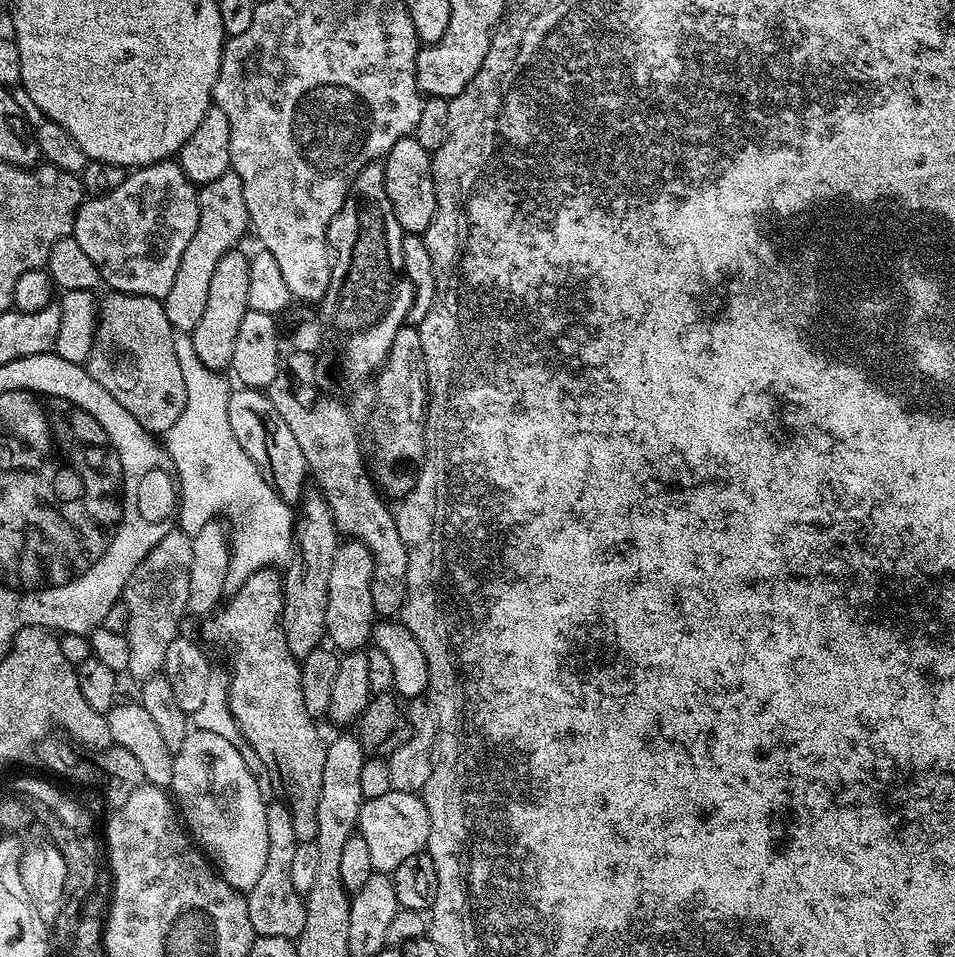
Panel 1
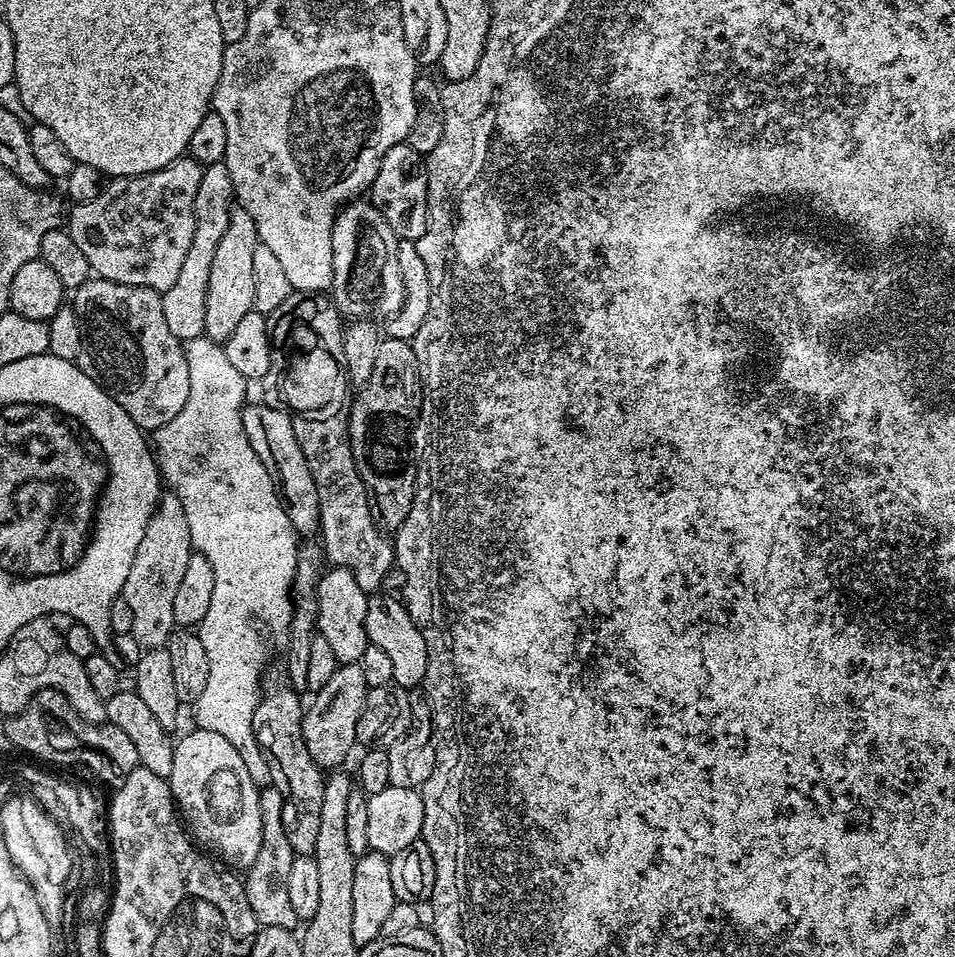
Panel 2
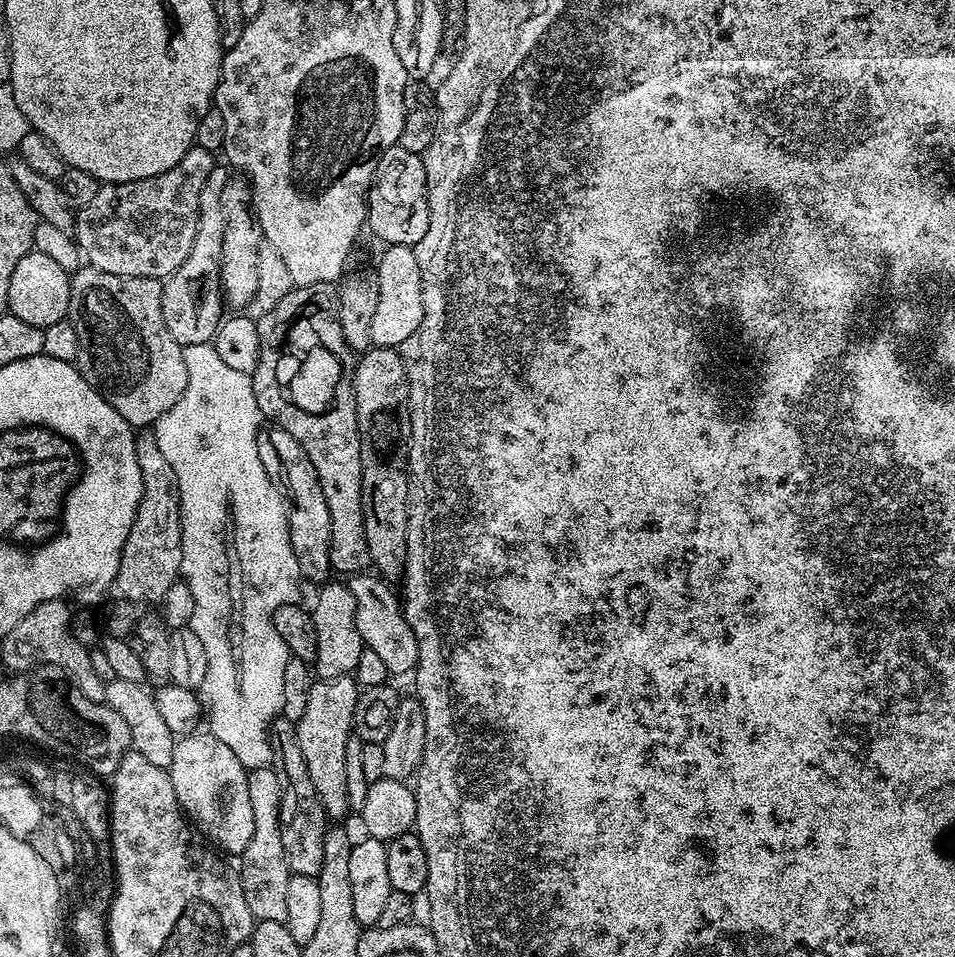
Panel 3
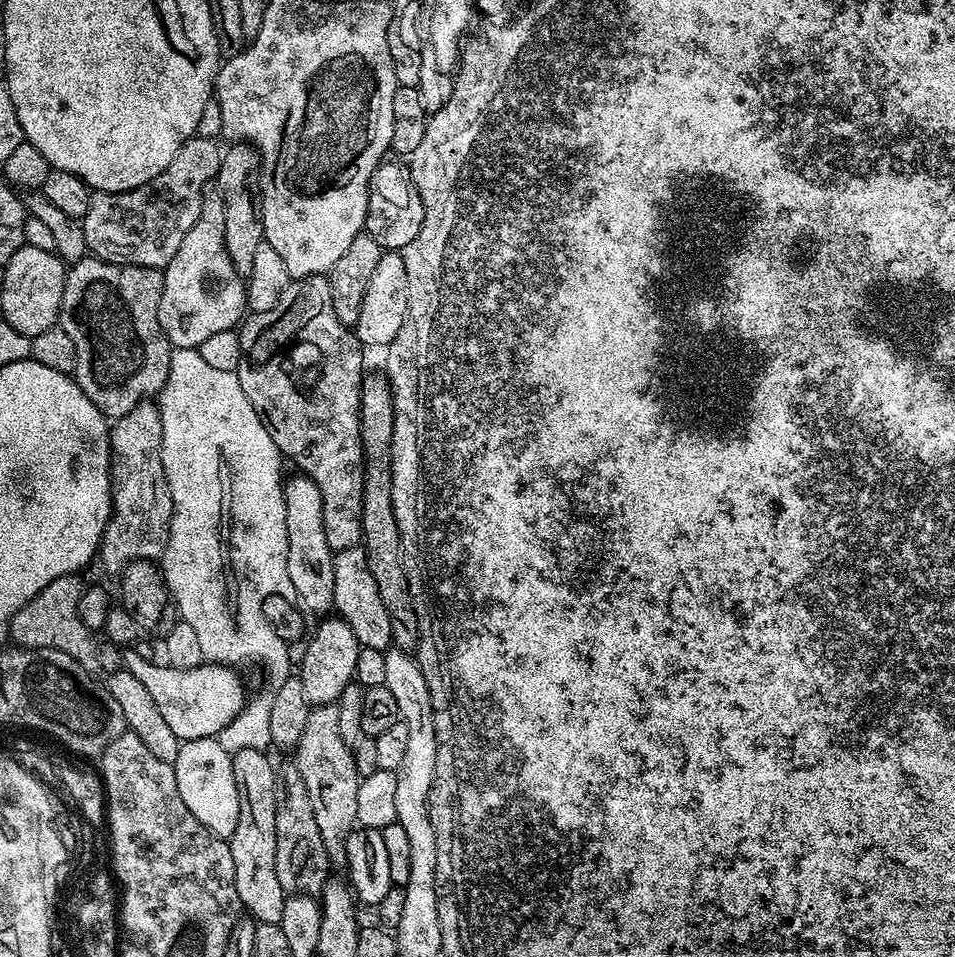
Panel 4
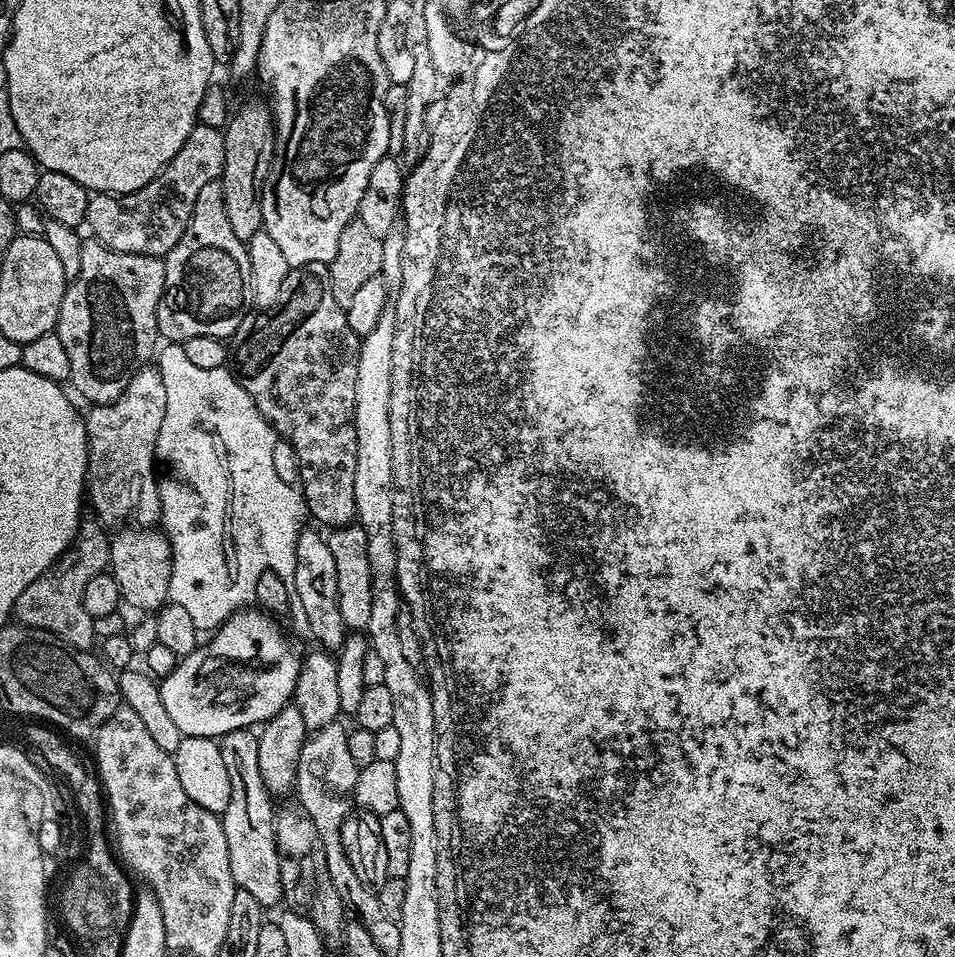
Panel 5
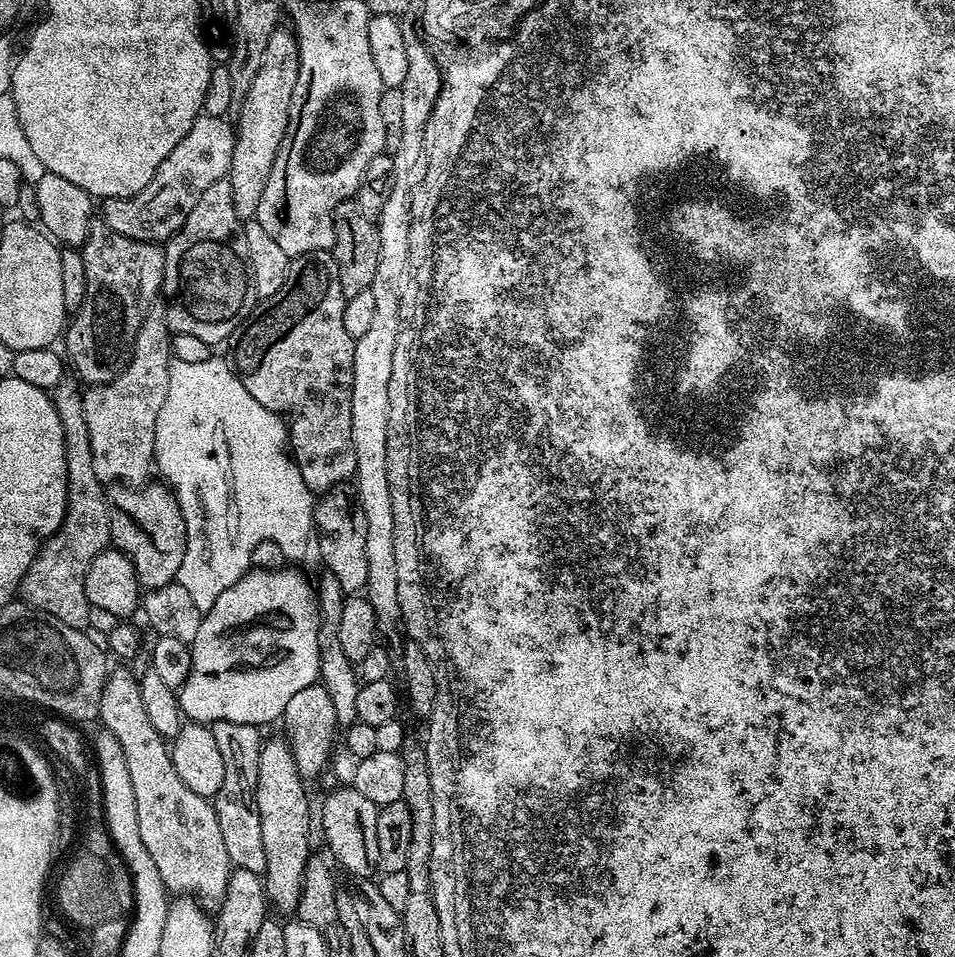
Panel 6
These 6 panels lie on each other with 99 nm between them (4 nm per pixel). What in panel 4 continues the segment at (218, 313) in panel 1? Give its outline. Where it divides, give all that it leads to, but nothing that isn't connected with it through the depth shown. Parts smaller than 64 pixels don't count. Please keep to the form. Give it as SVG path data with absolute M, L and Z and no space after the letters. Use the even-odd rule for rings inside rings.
M236 142L223 149L220 169L214 181L220 189L222 202L226 210L226 252L234 270L247 278L254 266L254 257L258 246L266 243L264 223L260 213L260 154L247 142Z

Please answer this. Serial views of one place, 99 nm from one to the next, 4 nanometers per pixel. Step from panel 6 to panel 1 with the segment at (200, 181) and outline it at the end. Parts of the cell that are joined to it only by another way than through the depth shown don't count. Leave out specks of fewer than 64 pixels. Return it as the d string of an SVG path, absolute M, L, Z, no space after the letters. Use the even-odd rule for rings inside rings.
M175 159L160 160L156 164L148 164L144 168L138 168L129 171L125 175L122 186L113 186L108 191L102 192L85 199L80 205L78 214L74 218L74 226L72 227L72 237L78 242L78 246L82 246L82 251L90 257L90 262L94 262L94 266L98 266L100 271L100 279L113 292L125 292L126 294L134 294L135 296L149 296L158 301L163 301L166 294L170 294L170 286L174 286L174 277L178 274L178 266L182 263L182 254L186 250L186 246L190 246L190 238L194 238L194 230L198 230L198 188L186 178L186 174L182 170L182 166Z

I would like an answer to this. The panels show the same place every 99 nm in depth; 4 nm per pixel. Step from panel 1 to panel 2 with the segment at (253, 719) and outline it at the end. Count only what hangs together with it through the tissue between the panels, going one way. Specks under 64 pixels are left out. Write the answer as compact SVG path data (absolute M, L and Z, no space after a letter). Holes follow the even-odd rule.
M291 686L272 688L263 693L254 710L254 734L258 738L258 746L266 750L270 762L270 774L284 796L282 802L282 827L286 830L286 839L290 841L293 853L296 856L310 856L318 846L318 826L322 819L322 790L324 789L325 773L310 758L310 750L306 750L302 738L302 722L304 721L305 705L300 704L297 689Z

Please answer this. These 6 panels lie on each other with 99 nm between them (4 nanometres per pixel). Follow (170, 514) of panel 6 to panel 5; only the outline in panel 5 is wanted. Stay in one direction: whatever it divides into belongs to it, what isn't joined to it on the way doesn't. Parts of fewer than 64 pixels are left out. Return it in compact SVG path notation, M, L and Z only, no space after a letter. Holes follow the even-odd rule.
M121 527L111 537L108 562L111 574L120 587L121 601L127 607L129 604L130 607L137 608L140 612L155 614L169 603L172 547L163 531L157 530L155 527Z

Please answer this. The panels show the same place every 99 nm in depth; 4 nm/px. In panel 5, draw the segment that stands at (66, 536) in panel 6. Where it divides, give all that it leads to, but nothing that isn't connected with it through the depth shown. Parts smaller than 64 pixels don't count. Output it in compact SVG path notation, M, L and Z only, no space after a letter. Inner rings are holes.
M95 518L85 519L75 540L61 556L46 569L22 594L18 594L18 602L14 616L21 625L28 628L41 628L44 632L57 636L71 648L91 649L97 643L94 634L94 620L86 614L86 606L82 606L82 593L86 591L86 582L94 578L94 574L105 571L109 567L110 536L103 524Z

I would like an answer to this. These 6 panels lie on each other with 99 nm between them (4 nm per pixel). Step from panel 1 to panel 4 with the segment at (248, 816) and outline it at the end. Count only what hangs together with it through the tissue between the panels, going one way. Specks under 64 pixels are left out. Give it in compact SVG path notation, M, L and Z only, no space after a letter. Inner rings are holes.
M207 736L197 740L185 740L178 750L178 758L172 765L174 778L178 778L178 794L186 802L190 814L206 826L218 838L229 841L238 826L238 782L234 782L232 753L220 745L219 739Z

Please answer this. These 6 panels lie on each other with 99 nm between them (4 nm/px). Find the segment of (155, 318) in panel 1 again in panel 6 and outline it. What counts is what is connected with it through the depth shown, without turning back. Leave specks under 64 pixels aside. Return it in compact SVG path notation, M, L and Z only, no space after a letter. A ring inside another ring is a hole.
M103 222L93 223L90 230L90 238L84 243L83 249L84 261L86 262L86 294L84 301L80 308L75 309L73 318L71 317L70 323L67 325L66 331L62 337L63 355L66 357L67 363L85 380L85 385L91 386L93 384L105 384L110 382L118 374L122 374L122 370L130 362L132 357L132 347L134 346L134 338L138 338L138 330L142 326L142 322L146 318L146 314L151 310L153 304L157 303L159 294L161 295L162 289L165 287L164 283L164 248L159 243L151 244L145 240L135 240L134 238L126 238L122 234L118 234L110 229Z

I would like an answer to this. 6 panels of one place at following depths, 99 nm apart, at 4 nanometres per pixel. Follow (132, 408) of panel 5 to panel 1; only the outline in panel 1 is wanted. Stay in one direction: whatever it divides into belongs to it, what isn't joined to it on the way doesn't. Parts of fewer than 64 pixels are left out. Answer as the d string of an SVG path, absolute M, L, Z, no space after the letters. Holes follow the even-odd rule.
M169 530L126 582L122 603L128 608L126 635L130 646L130 666L127 675L133 676L136 682L149 680L163 669L170 642L181 635L180 623L186 617L190 598L191 553L192 536L183 530Z

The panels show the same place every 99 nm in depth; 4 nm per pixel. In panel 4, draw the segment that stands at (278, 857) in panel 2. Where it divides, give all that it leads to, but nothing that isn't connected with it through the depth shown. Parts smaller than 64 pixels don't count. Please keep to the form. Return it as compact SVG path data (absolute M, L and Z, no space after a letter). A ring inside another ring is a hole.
M238 750L232 753L234 782L238 782L238 826L228 841L230 854L234 858L234 882L238 886L241 909L251 919L261 924L279 924L286 894L282 882L278 882L278 870L274 866L276 857L276 794L278 791L278 768L268 757L267 751Z

